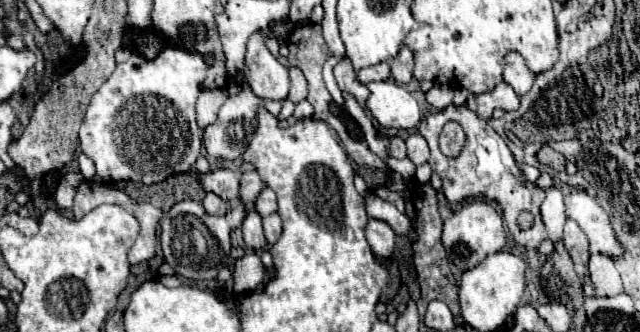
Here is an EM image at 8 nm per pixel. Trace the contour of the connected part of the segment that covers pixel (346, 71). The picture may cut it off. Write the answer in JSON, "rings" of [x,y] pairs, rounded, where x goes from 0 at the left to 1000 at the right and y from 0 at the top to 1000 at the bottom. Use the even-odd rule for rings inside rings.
{"rings":[[[538,172],[534,184],[525,190],[525,202],[522,202],[522,232],[525,232],[531,268],[534,268],[538,280],[550,286],[550,292],[559,304],[559,316],[569,322],[569,310],[572,310],[578,274],[575,274],[572,256],[566,256],[566,250],[556,238],[556,214],[553,214],[553,202],[550,202],[550,190],[547,190],[544,172]]]}

